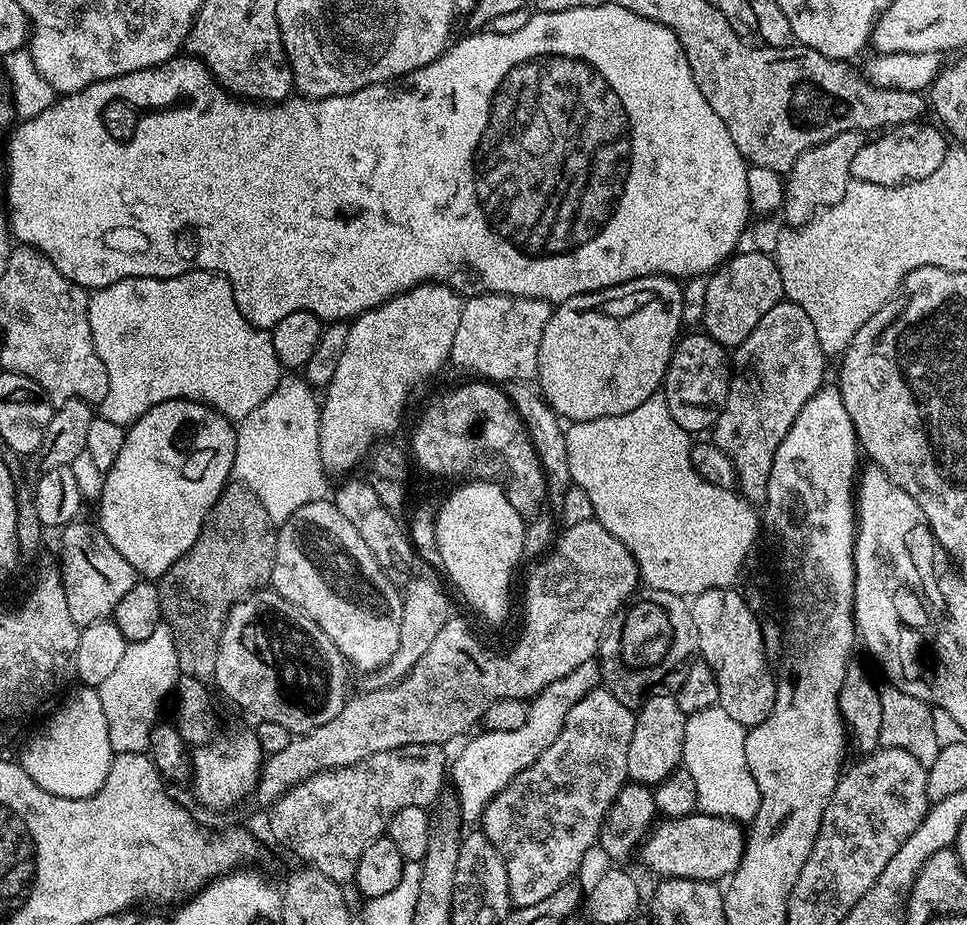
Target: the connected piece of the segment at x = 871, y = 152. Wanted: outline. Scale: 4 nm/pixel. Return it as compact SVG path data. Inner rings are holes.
M913 122L897 125L879 135L882 137L867 141L851 160L853 179L874 182L875 185L896 187L899 184L918 181L934 174L944 161L948 142L939 129L932 130L923 124Z

